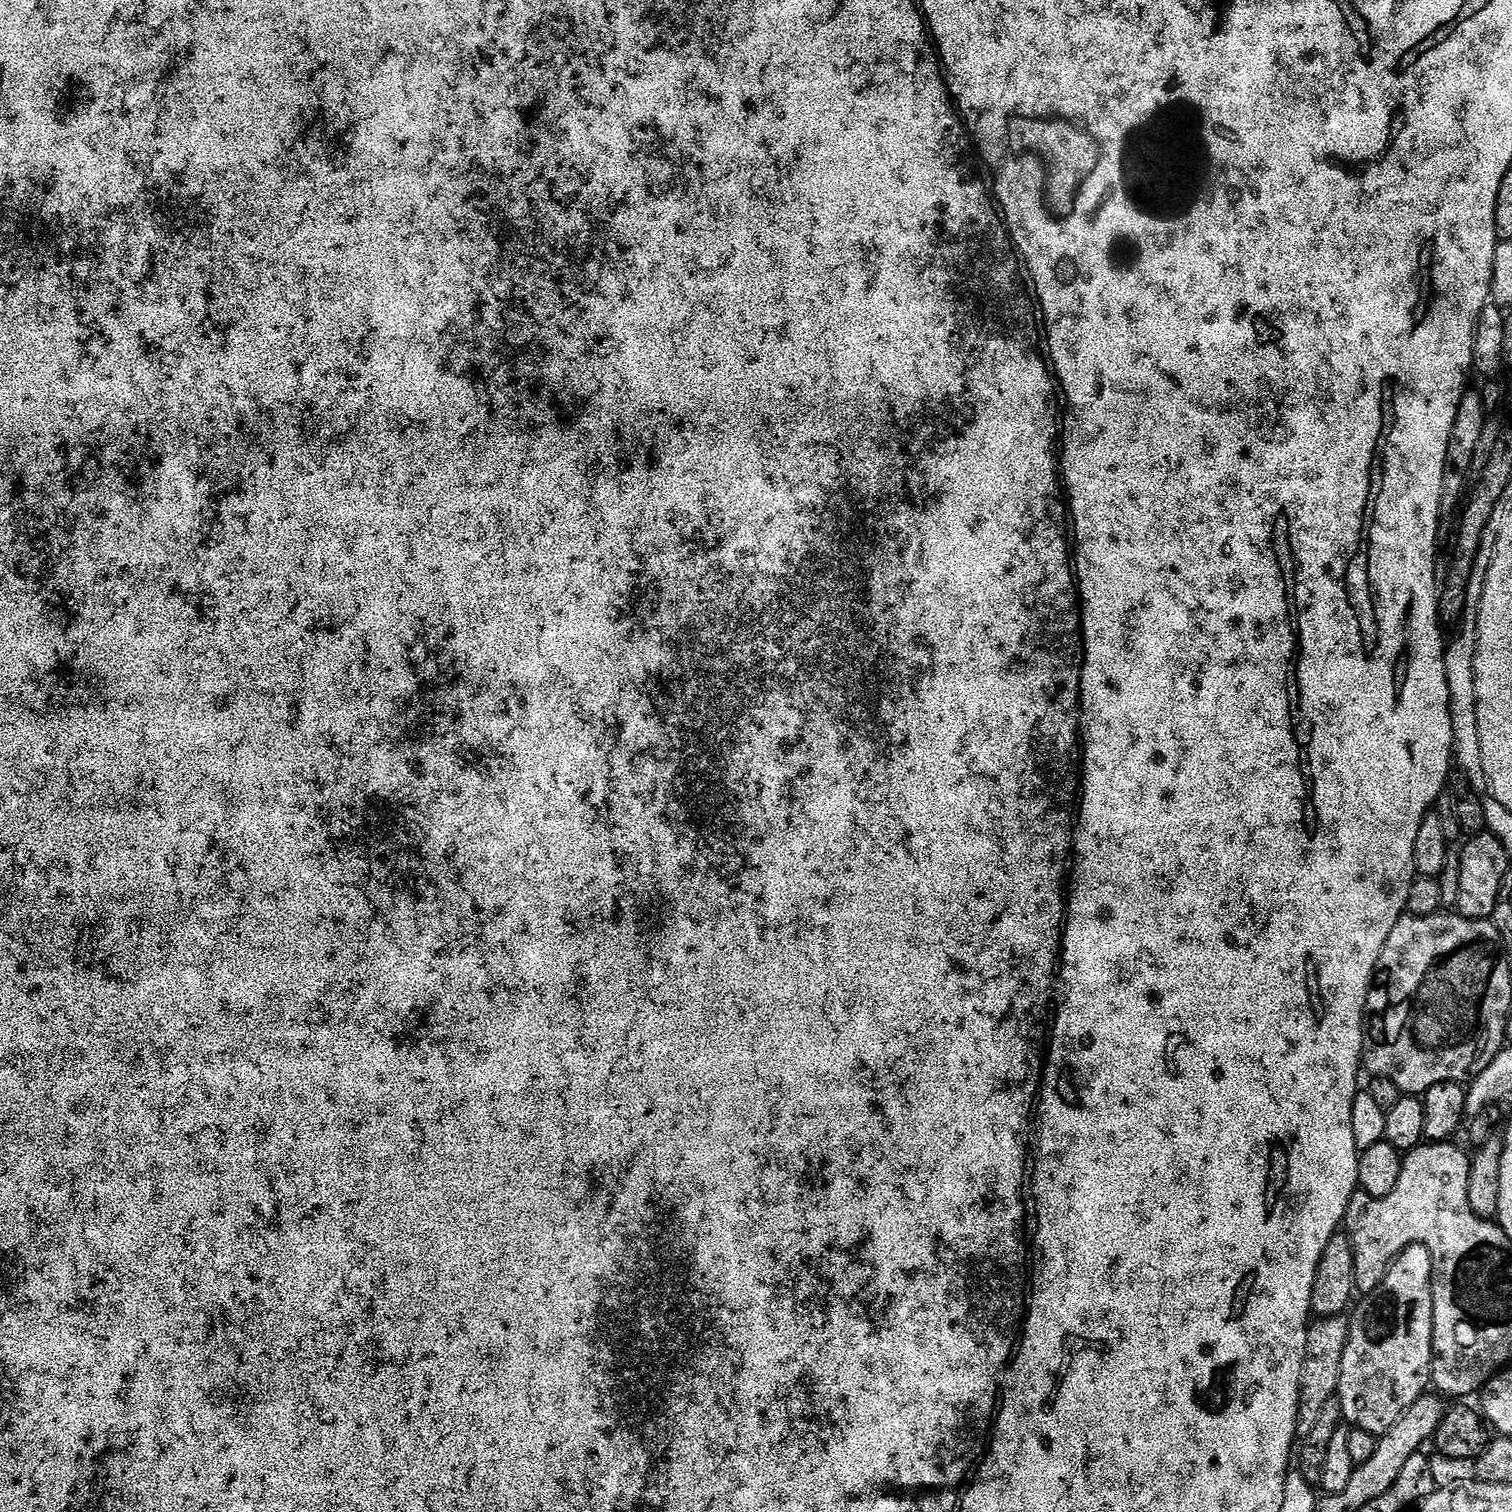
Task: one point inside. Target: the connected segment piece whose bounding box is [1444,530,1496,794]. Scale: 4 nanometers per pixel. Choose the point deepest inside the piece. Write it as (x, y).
(1460, 651)

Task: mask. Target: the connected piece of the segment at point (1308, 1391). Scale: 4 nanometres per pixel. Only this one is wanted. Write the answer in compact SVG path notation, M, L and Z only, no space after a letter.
M1347 1315L1343 1316L1322 1316L1313 1319L1308 1325L1308 1333L1306 1334L1306 1358L1302 1362L1302 1378L1300 1379L1300 1397L1298 1398L1298 1422L1296 1423L1296 1435L1303 1438L1306 1434L1310 1434L1312 1429L1318 1422L1318 1418L1322 1414L1322 1409L1326 1407L1326 1402L1337 1399L1340 1390L1340 1375L1342 1374L1342 1354L1346 1354L1346 1342L1348 1341L1348 1321Z

